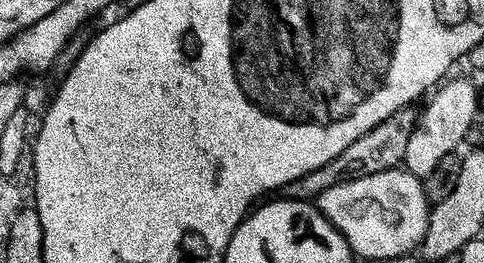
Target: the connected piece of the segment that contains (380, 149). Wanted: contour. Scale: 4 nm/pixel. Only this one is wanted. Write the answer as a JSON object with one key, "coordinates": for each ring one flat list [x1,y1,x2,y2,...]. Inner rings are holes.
{"coordinates":[[404,107,398,112,394,112,389,118,382,120,374,128,370,128,370,132,358,136,358,140,354,140,354,144,350,144,350,148,338,152,338,156,334,156,334,160,322,164,322,168,302,176,299,182,291,182,280,187,279,197,315,200,322,192,326,192,326,188,334,188,334,184,339,182,358,180,362,176,374,176,374,172,397,169,404,161,406,141,416,126,417,117,417,111,413,107]]}

